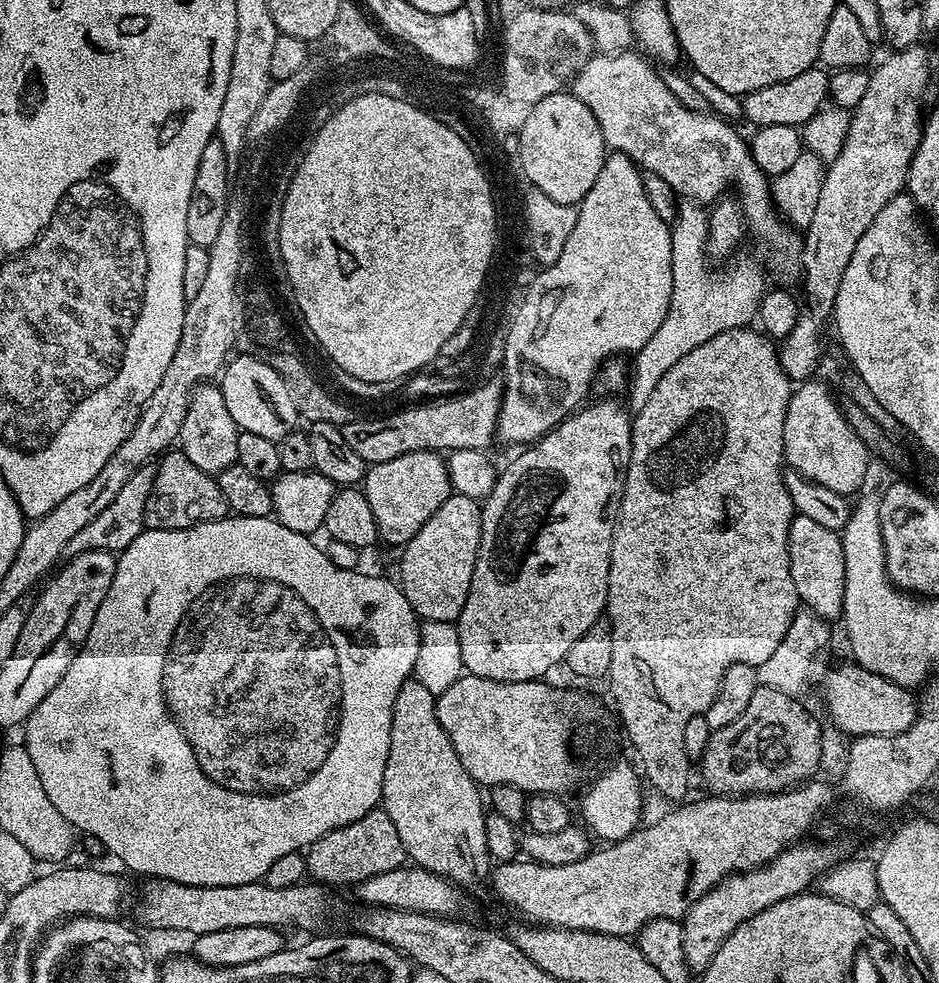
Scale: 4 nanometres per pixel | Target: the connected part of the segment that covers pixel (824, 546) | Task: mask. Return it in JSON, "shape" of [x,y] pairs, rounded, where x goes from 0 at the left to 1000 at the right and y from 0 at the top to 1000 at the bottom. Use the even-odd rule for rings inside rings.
{"shape":[[[847,524],[841,531],[839,544],[841,588],[846,588],[846,600],[851,613],[879,633],[894,628],[899,621],[899,593],[901,592],[901,568],[897,564],[895,542],[880,539],[871,531],[854,524]]]}

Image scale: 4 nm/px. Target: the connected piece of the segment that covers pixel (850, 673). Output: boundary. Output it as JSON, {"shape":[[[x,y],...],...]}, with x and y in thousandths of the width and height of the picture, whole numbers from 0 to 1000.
{"shape":[[[902,673],[882,688],[882,728],[903,751],[951,749],[969,743],[976,733],[978,712],[968,701],[956,698],[911,673]]]}

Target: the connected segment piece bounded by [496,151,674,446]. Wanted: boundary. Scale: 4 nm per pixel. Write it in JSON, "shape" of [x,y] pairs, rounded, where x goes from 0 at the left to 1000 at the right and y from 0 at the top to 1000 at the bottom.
{"shape":[[[649,154],[643,160],[641,173],[637,173],[637,181],[633,181],[633,189],[628,189],[628,193],[616,209],[616,226],[611,226],[611,234],[607,237],[603,251],[599,253],[599,259],[594,261],[594,267],[590,267],[588,271],[569,283],[569,291],[563,295],[564,304],[561,305],[561,308],[555,309],[552,323],[548,325],[547,332],[543,333],[537,355],[541,364],[535,371],[537,383],[535,381],[532,424],[528,430],[528,443],[531,451],[554,452],[553,454],[570,452],[587,435],[593,435],[603,423],[608,423],[610,419],[614,418],[623,410],[622,402],[628,399],[628,392],[640,370],[649,366],[651,362],[681,358],[684,352],[688,352],[688,348],[692,348],[696,336],[701,336],[701,332],[705,332],[705,323],[709,323],[709,315],[714,311],[717,287],[715,231],[709,226],[705,226],[705,222],[701,222],[701,218],[696,218],[696,210],[692,210],[692,201],[688,201],[686,180],[678,167],[662,155]]]}

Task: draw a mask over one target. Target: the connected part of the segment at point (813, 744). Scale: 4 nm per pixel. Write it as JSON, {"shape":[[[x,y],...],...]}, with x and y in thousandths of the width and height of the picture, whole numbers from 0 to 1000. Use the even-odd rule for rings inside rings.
{"shape":[[[809,699],[803,702],[794,723],[777,739],[758,746],[750,768],[744,770],[743,785],[750,788],[750,798],[755,807],[765,810],[806,810],[817,806],[838,806],[841,802],[864,793],[873,781],[873,768],[878,757],[873,754],[873,737],[852,717],[853,713],[823,700]]]}

